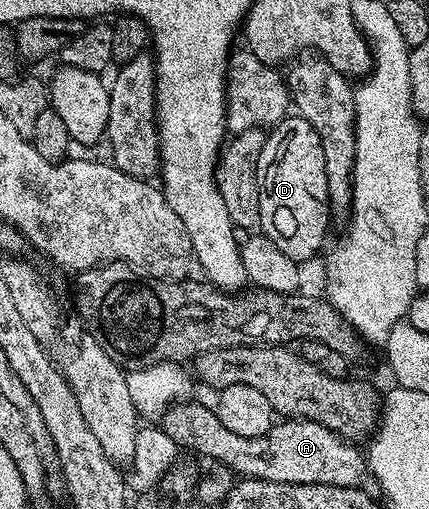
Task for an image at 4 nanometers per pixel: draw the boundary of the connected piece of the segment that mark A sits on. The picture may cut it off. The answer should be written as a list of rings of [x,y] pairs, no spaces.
[[[177,403],[167,410],[168,422],[162,428],[181,446],[189,445],[201,458],[209,457],[220,465],[240,473],[241,478],[253,481],[273,481],[291,485],[333,485],[334,487],[363,486],[364,473],[369,472],[365,454],[359,444],[345,441],[334,431],[317,421],[284,419],[273,424],[266,435],[247,437],[234,435],[218,419],[215,408],[200,413],[193,403]]]

